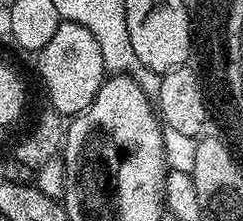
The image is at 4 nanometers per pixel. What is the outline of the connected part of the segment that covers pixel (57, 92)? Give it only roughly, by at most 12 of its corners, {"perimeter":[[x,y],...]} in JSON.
{"perimeter":[[72,21],[37,54],[65,119],[101,91],[99,41]]}

